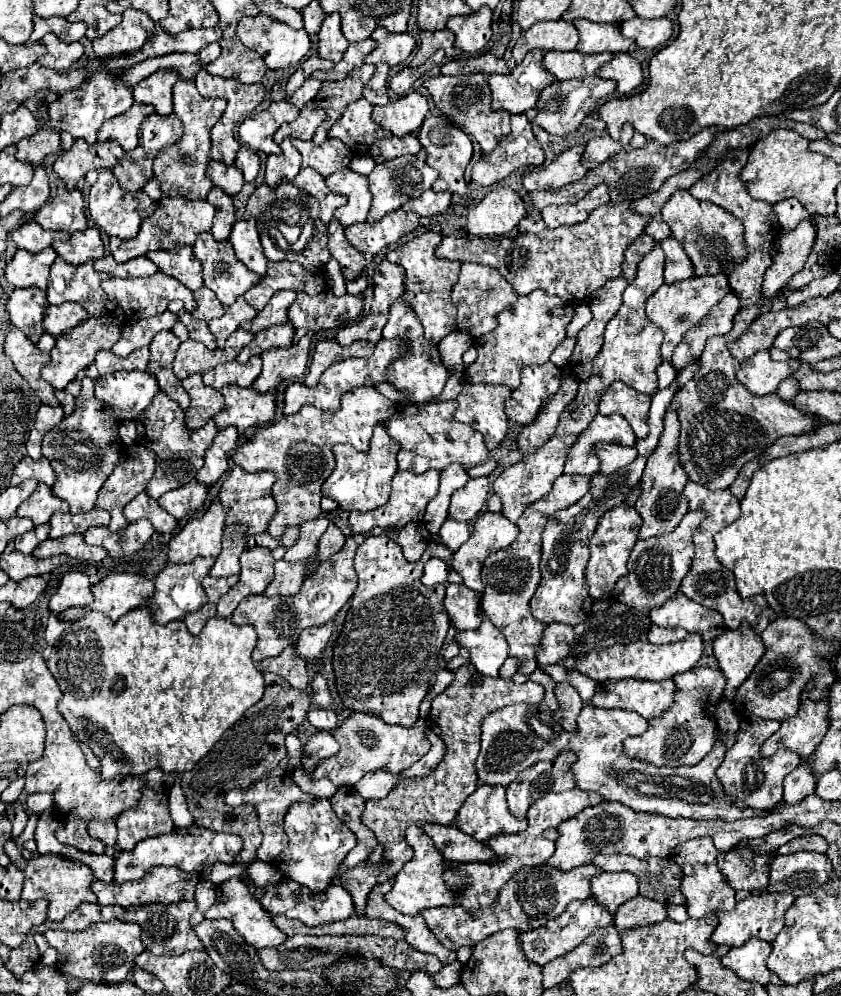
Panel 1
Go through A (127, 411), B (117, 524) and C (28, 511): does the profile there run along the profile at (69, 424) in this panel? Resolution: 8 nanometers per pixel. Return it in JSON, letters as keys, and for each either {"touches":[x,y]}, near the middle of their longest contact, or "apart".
{"A":{"touches":[104,403]},"B":{"touches":[104,482]},"C":{"touches":[60,499]}}

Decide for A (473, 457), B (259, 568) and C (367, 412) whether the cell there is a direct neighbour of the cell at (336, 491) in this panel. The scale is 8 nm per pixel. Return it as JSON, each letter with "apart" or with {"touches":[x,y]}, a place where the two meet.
{"A":{"touches":[395,442]},"B":"apart","C":{"touches":[354,447]}}

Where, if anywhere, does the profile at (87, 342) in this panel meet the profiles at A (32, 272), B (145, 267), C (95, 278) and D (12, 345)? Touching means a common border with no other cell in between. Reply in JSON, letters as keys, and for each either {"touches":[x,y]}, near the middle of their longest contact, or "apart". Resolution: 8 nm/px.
{"A":"apart","B":"apart","C":{"touches":[99,315]},"D":{"touches":[44,378]}}

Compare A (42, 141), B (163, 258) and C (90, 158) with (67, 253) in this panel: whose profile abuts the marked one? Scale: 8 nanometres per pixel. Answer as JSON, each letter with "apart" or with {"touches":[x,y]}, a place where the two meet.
{"A":"apart","B":"apart","C":"apart"}

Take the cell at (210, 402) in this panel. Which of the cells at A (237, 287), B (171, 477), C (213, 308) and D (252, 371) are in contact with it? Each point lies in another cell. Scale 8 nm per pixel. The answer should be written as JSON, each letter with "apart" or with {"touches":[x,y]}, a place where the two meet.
{"A":"apart","B":{"touches":[192,428]},"C":"apart","D":{"touches":[209,386]}}

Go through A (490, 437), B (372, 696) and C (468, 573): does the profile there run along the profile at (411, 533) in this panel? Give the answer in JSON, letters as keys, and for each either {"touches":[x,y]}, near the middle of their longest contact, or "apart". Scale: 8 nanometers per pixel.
{"A":"apart","B":{"touches":[404,556]},"C":"apart"}

